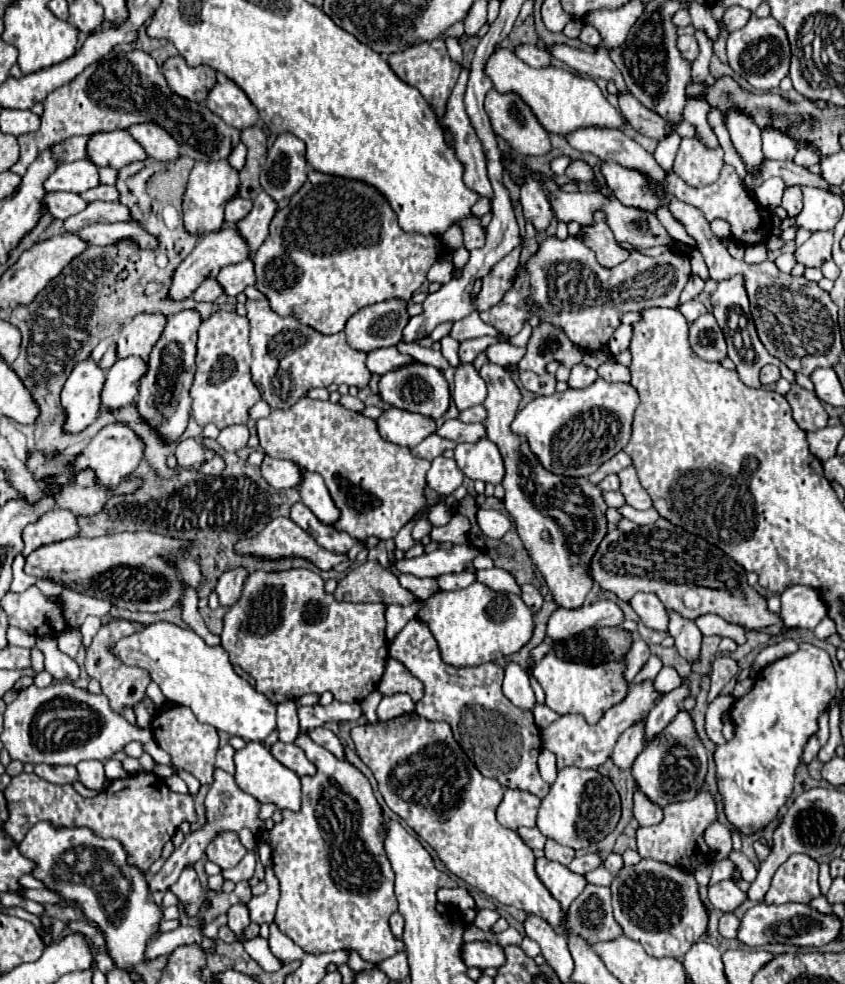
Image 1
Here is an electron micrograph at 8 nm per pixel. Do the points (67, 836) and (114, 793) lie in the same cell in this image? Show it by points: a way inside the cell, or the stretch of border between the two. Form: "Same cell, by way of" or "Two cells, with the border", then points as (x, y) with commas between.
Two cells, with the border (28, 833), (29, 829), (39, 823), (39, 821), (51, 821), (51, 823), (61, 827), (88, 827), (98, 836), (118, 839), (120, 842)

